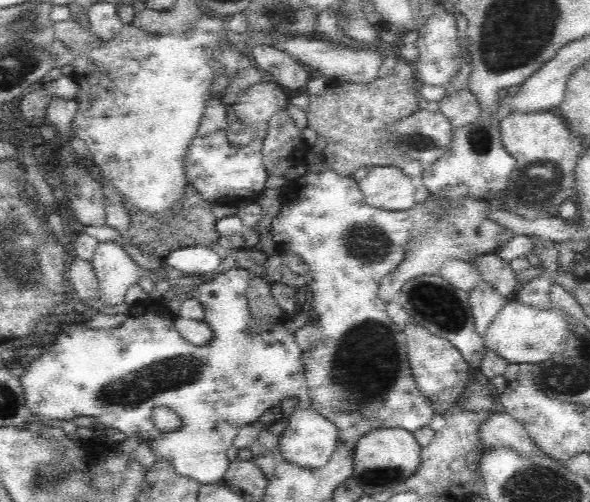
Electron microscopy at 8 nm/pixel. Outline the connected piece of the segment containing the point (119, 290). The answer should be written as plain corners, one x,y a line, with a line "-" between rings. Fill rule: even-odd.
100,242
90,262
98,278
100,302
104,306
124,304
126,292
144,276
142,268
124,252
122,242

